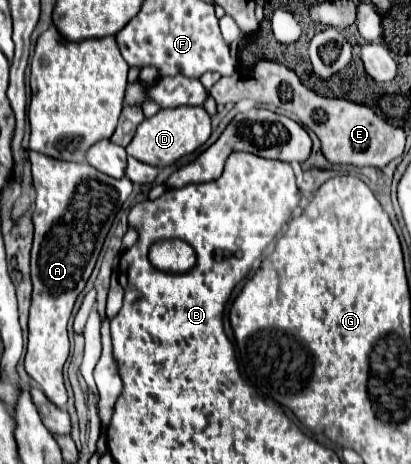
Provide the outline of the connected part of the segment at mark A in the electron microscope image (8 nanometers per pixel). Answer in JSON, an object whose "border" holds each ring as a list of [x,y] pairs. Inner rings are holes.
{"border":[[[29,152],[29,158],[37,200],[33,212],[35,240],[31,250],[33,302],[29,310],[25,370],[53,404],[65,408],[67,390],[61,370],[69,356],[67,322],[77,296],[91,276],[115,214],[131,194],[131,180],[111,178],[87,162],[61,162],[51,156],[41,156],[39,152]]]}

